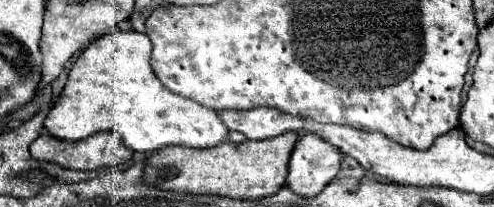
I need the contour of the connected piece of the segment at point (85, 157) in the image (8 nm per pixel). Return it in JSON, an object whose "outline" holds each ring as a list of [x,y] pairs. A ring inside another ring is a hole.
{"outline":[[[103,131],[103,133],[95,133],[83,141],[77,143],[67,143],[67,141],[57,141],[55,137],[43,133],[39,135],[33,143],[31,143],[31,157],[37,161],[49,161],[49,163],[57,163],[65,169],[77,169],[77,171],[93,171],[93,169],[101,169],[101,167],[113,167],[113,165],[125,165],[131,157],[133,151],[125,149],[123,143],[119,141],[119,137],[111,131]]]}

